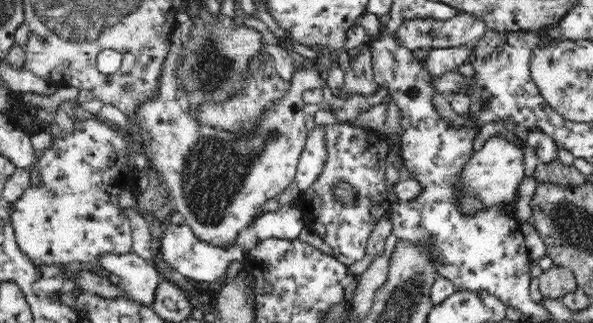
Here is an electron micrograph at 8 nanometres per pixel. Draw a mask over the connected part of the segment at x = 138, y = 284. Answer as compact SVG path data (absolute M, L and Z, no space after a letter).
M104 252L104 254L100 255L101 256L92 266L98 265L102 267L104 271L108 271L110 274L118 276L118 279L120 280L119 284L125 288L130 299L152 307L152 302L154 302L154 290L156 290L156 286L158 286L158 274L156 274L154 264L147 263L146 260L143 260L133 252L128 254Z

